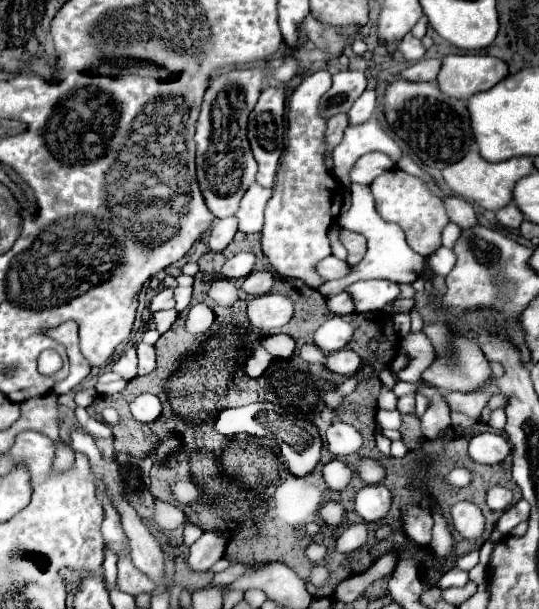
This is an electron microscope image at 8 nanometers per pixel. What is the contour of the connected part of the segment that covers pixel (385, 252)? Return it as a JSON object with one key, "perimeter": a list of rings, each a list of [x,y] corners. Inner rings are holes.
{"perimeter":[[[353,183],[350,188],[352,197],[352,205],[349,213],[343,213],[337,223],[345,229],[351,229],[351,231],[357,231],[361,233],[365,239],[367,239],[367,253],[363,257],[361,263],[353,265],[351,267],[351,273],[341,277],[341,279],[335,279],[335,281],[327,281],[323,283],[317,291],[323,295],[323,297],[329,297],[329,295],[337,295],[341,293],[347,285],[359,281],[359,279],[387,279],[387,281],[393,281],[393,283],[413,283],[417,279],[433,279],[435,273],[433,269],[429,267],[429,261],[423,257],[423,255],[417,255],[413,249],[407,247],[407,241],[405,241],[405,233],[393,225],[393,223],[387,223],[383,221],[379,215],[377,215],[375,209],[375,202],[368,185],[360,185]]]}

